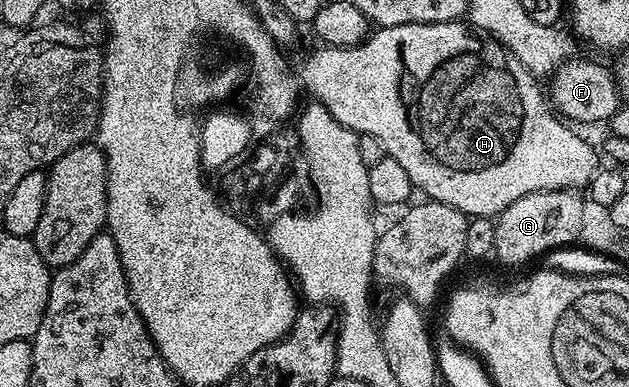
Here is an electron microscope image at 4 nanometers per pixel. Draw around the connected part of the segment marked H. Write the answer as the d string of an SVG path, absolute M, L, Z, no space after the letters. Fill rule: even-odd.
M460 19L457 21L446 21L445 23L409 23L408 25L398 25L397 27L379 27L376 28L374 32L370 34L370 36L368 36L366 41L363 41L359 45L354 45L353 47L345 47L344 49L342 49L341 47L333 47L332 45L323 45L322 47L318 48L319 49L313 50L312 53L309 54L308 57L300 63L299 69L297 65L297 80L300 86L302 86L302 88L306 90L306 92L308 89L308 91L311 92L313 96L315 96L312 98L314 98L314 100L318 102L318 104L324 105L324 107L329 111L329 115L333 115L333 119L337 119L337 123L341 123L345 127L349 127L355 133L368 133L371 136L375 136L377 140L379 140L380 143L383 145L384 154L386 154L386 156L392 157L393 159L397 159L397 163L401 163L401 167L405 167L405 175L409 175L412 186L414 186L414 188L418 190L418 192L420 189L420 191L423 192L422 196L424 198L430 199L432 201L440 201L441 203L445 203L446 205L452 205L453 207L457 207L457 211L466 213L468 218L494 218L501 211L505 211L505 207L509 207L509 203L513 203L517 199L521 199L525 195L529 195L530 193L536 193L537 191L553 191L554 189L570 189L572 191L578 190L580 188L578 185L586 186L588 182L590 182L591 176L595 174L595 170L600 168L600 154L597 152L597 149L597 154L595 154L594 147L591 146L585 138L578 137L578 135L575 134L573 130L571 130L574 128L572 128L570 124L564 123L562 120L560 120L558 116L556 116L556 114L553 112L552 106L549 104L548 98L545 96L544 90L543 93L541 90L539 90L540 82L536 79L536 77L534 77L533 74L529 72L529 70L526 69L525 66L522 65L522 63L520 63L518 59L515 58L504 45L502 45L501 42L499 42L497 39L493 39L492 37L490 37L490 35L487 34L485 31L476 29L474 25L468 23L466 20Z

